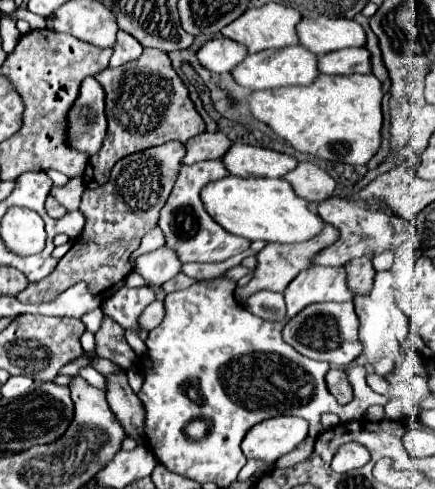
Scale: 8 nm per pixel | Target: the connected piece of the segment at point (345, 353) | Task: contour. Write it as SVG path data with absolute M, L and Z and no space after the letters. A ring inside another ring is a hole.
M313 303L287 321L287 325L283 327L283 339L309 359L327 361L335 367L345 367L361 355L357 327L359 321L353 303Z

